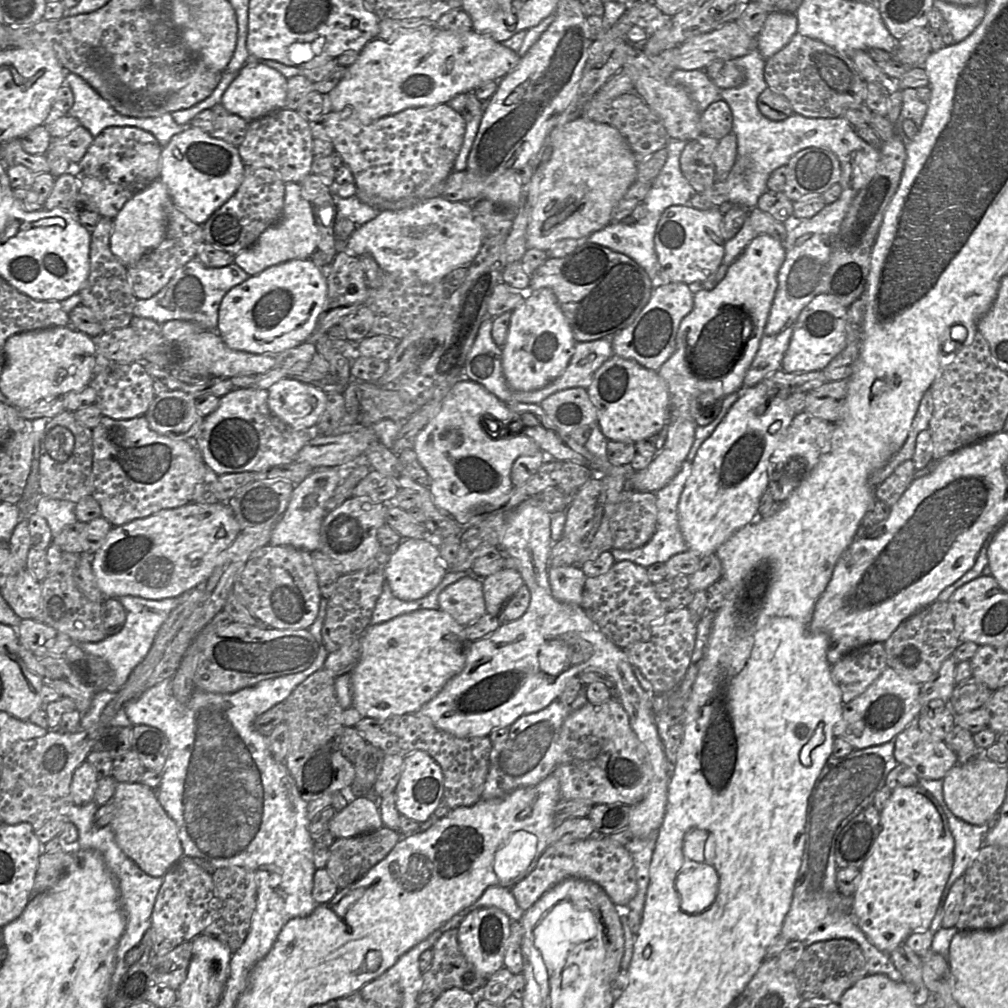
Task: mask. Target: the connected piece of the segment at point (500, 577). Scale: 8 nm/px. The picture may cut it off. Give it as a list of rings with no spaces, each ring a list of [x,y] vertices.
[[[503,568],[482,579],[486,612],[497,616],[504,604],[524,584],[515,569]]]

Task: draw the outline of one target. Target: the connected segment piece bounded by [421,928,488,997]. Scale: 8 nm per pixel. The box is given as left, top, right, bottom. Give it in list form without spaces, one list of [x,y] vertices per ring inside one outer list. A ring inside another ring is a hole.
[[[458,929],[445,931],[431,948],[431,967],[422,974],[421,992],[438,997],[451,988],[469,993],[479,990],[488,977],[480,973],[462,954],[457,940]]]

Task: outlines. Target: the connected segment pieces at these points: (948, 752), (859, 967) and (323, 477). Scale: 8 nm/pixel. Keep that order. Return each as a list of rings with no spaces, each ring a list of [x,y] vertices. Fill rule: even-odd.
[[[917,723],[908,725],[895,737],[894,756],[919,779],[942,779],[958,763],[956,753],[945,741],[922,731]]]
[[[833,939],[816,942],[805,951],[793,971],[804,999],[824,1000],[839,1003],[843,993],[867,975],[866,959],[861,947],[848,939]]]
[[[323,467],[315,469],[302,482],[295,484],[288,506],[272,528],[269,544],[293,546],[312,552],[319,549],[320,529],[327,514],[326,503],[336,487],[342,482],[345,467]]]

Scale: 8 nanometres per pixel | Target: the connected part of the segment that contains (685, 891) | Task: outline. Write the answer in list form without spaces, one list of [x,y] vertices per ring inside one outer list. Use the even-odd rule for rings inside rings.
[[[712,860],[708,863],[686,869],[676,879],[681,908],[690,914],[707,910],[715,900],[719,879]]]

